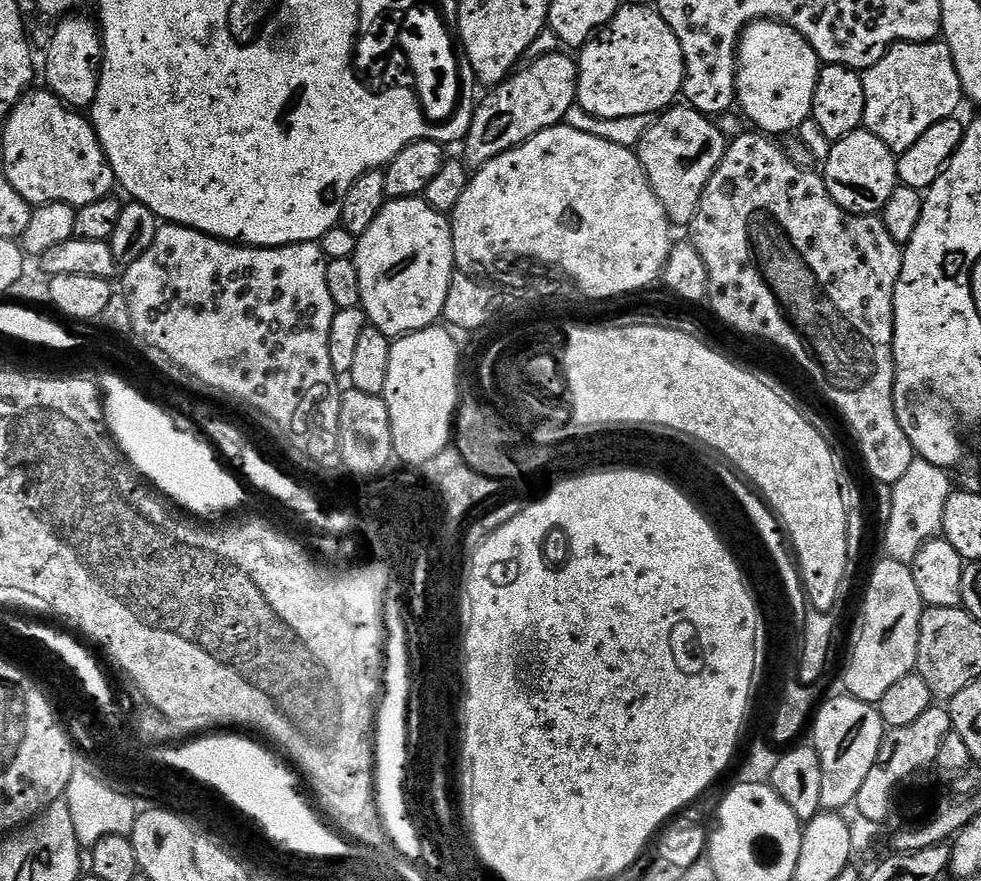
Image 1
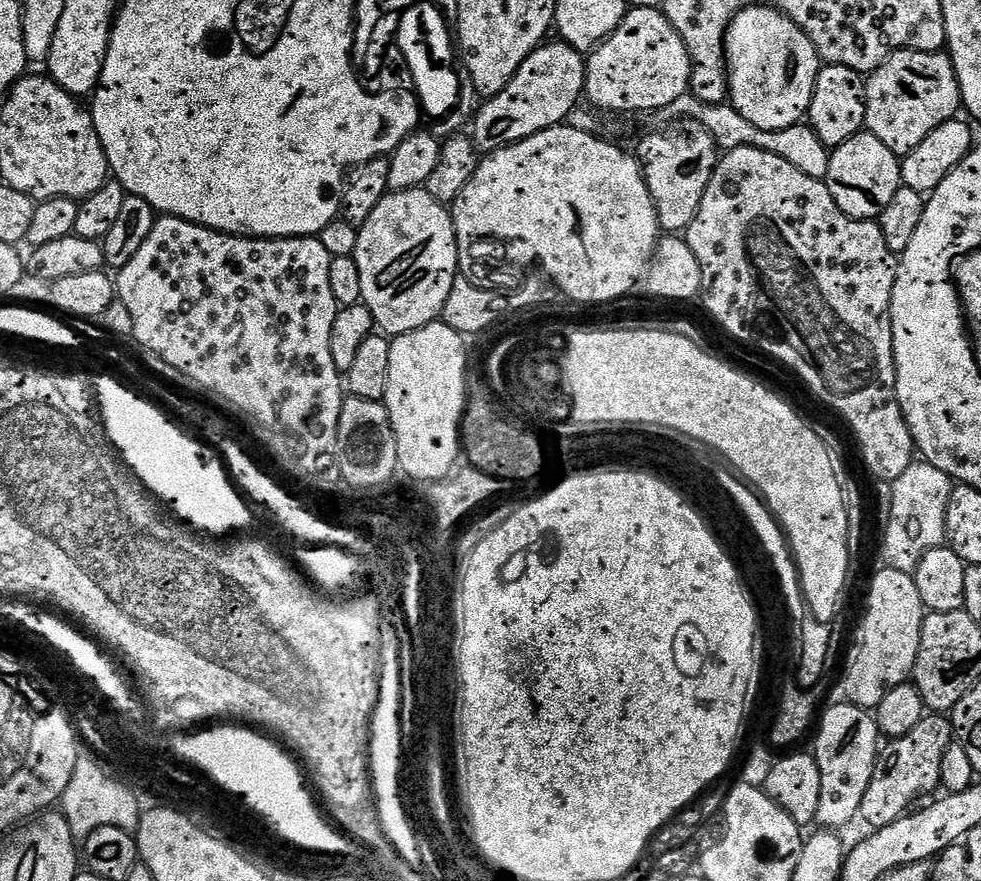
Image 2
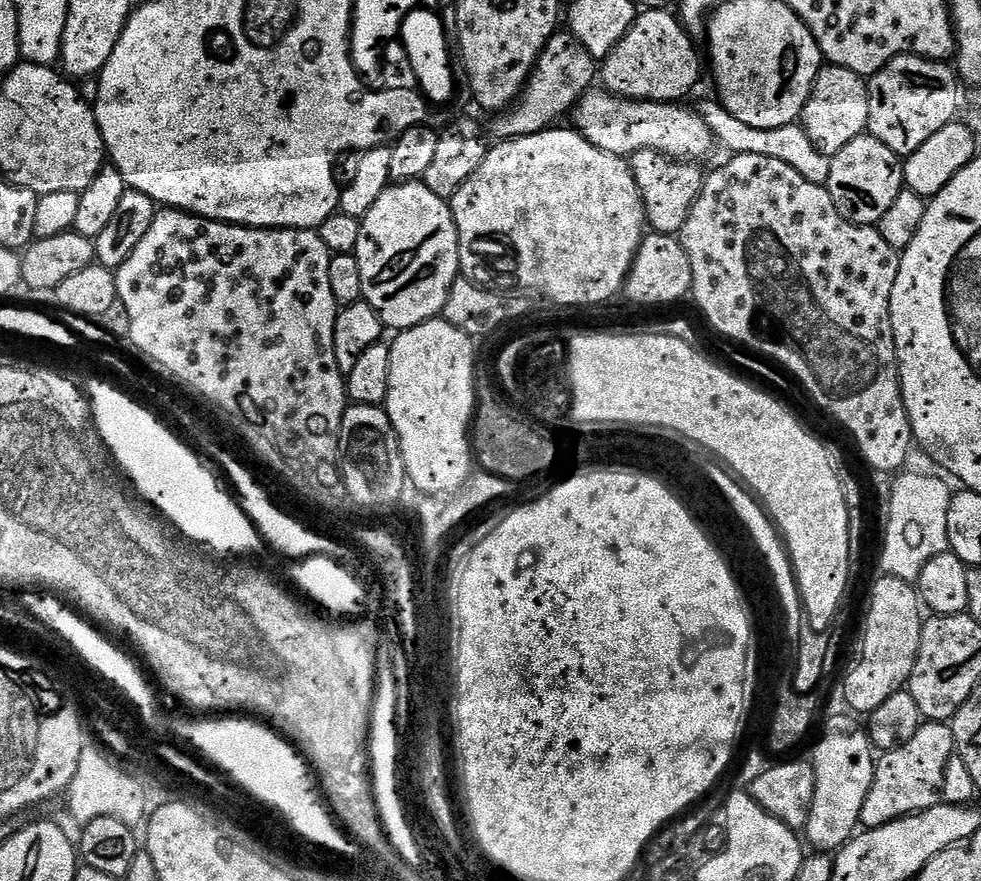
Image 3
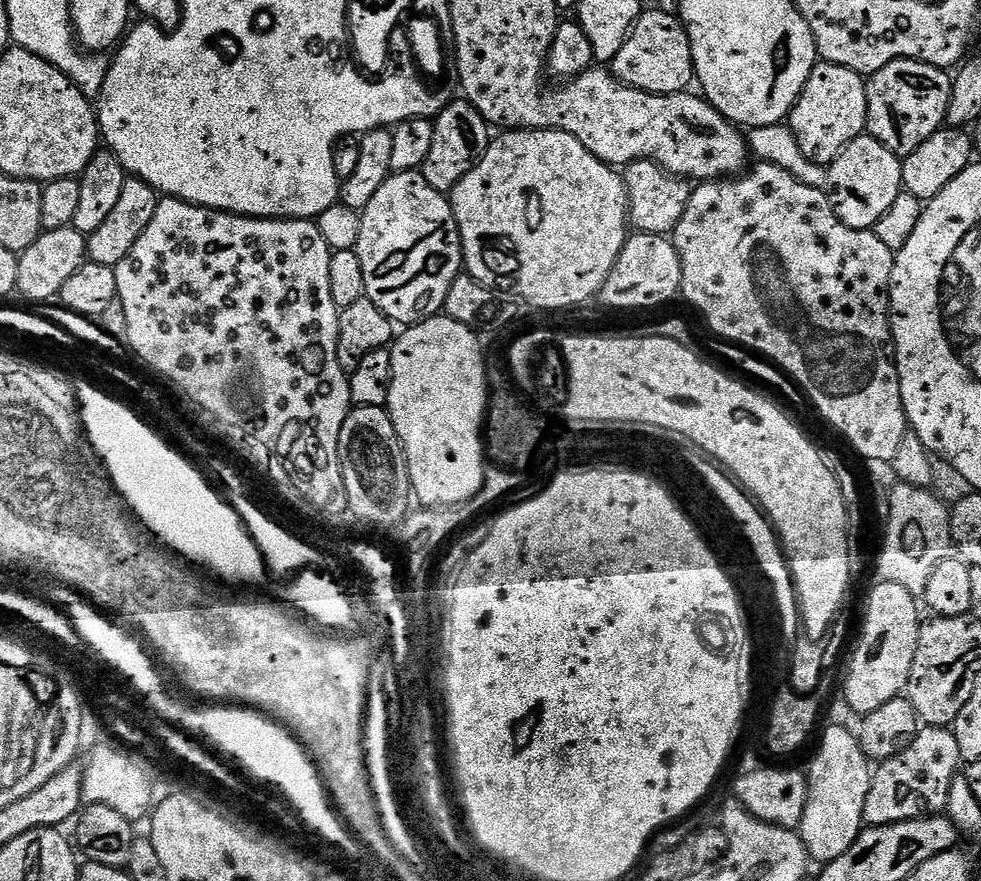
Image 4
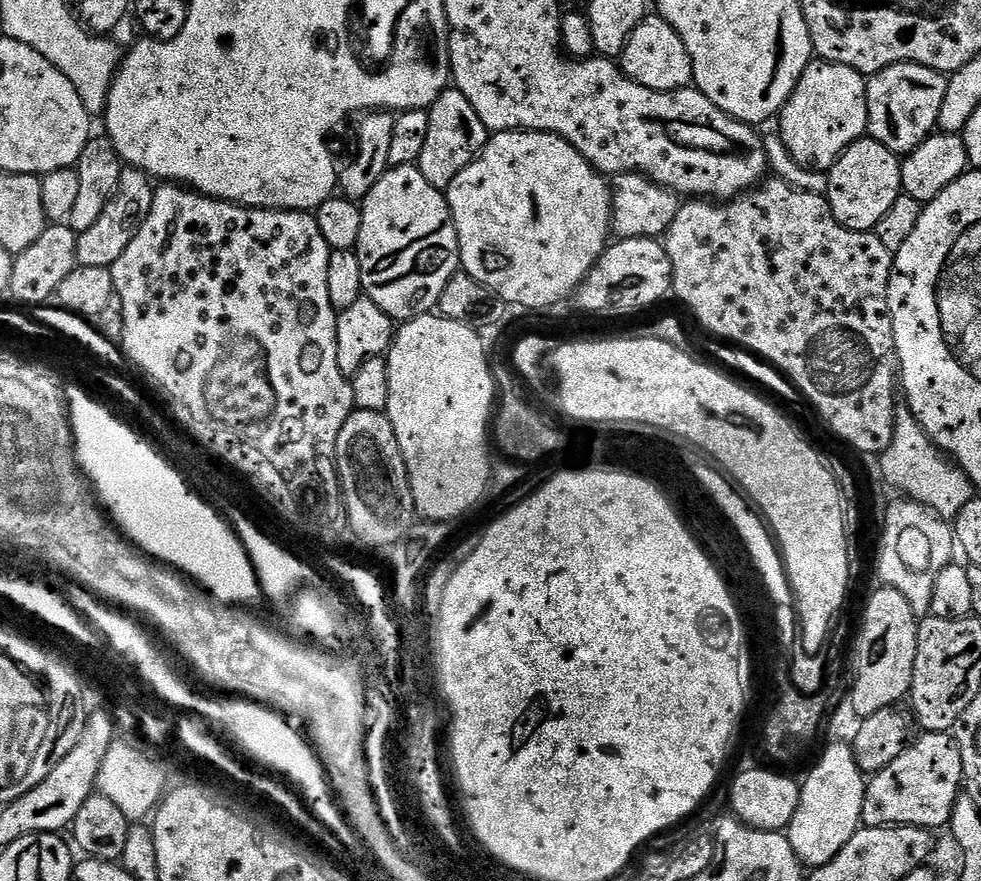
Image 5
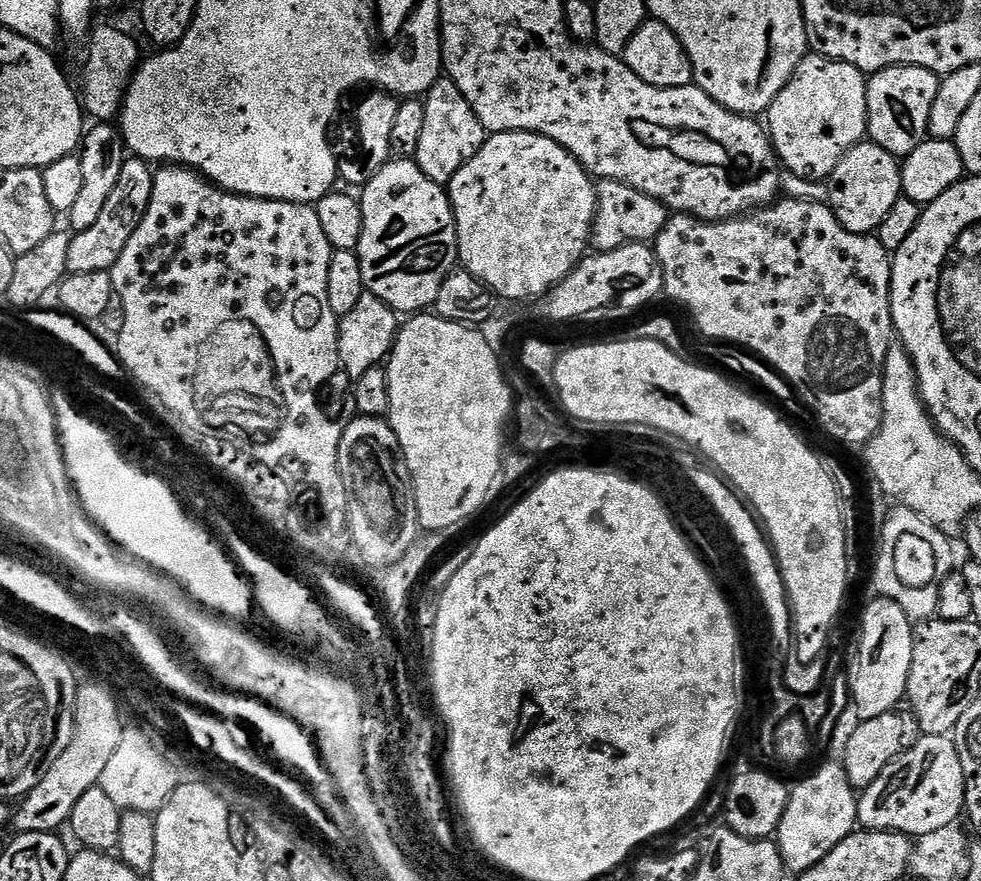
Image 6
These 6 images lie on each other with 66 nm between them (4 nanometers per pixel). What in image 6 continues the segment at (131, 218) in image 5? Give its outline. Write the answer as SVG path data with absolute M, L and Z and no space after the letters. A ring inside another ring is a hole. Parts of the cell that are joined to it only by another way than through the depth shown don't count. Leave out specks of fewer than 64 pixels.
M139 158L125 159L122 166L122 178L118 178L118 186L114 186L114 194L106 202L102 209L102 218L90 226L90 230L82 230L72 236L70 242L70 254L66 258L69 273L109 271L122 258L122 250L126 250L126 242L130 242L130 234L140 224L144 217L144 211L150 206L150 194L152 193L152 178L154 168L149 161Z

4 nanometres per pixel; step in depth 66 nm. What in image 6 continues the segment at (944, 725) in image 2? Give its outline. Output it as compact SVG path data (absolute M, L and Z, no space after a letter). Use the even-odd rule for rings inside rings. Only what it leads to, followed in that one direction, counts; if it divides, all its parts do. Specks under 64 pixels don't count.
M921 735L919 739L916 745L913 743L894 762L890 762L890 766L886 766L886 770L874 778L871 786L859 793L856 818L861 829L869 832L900 832L909 838L919 838L960 820L960 812L962 816L965 811L964 771L962 758L958 758L955 739L951 735Z

